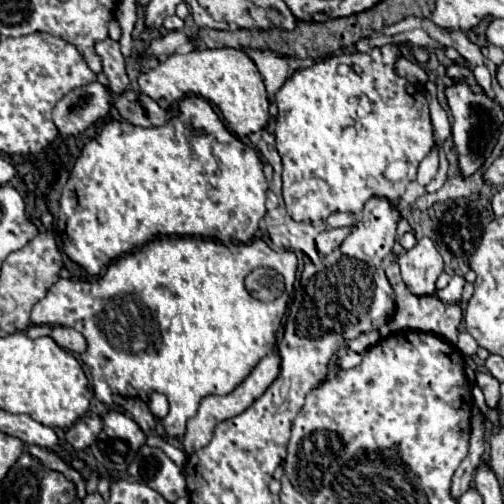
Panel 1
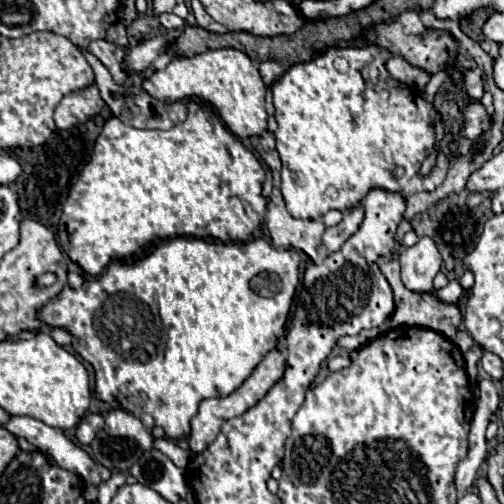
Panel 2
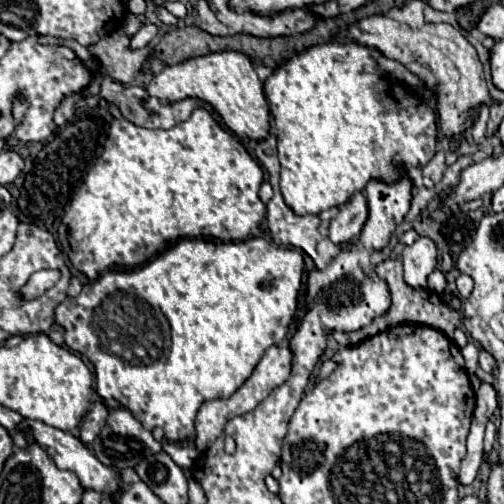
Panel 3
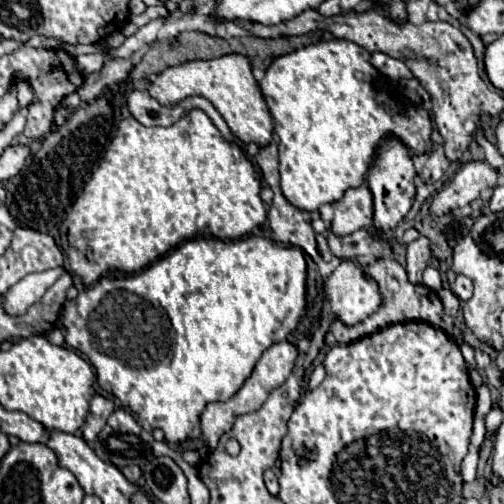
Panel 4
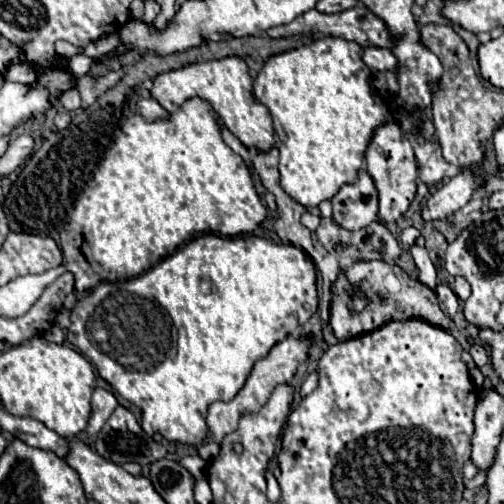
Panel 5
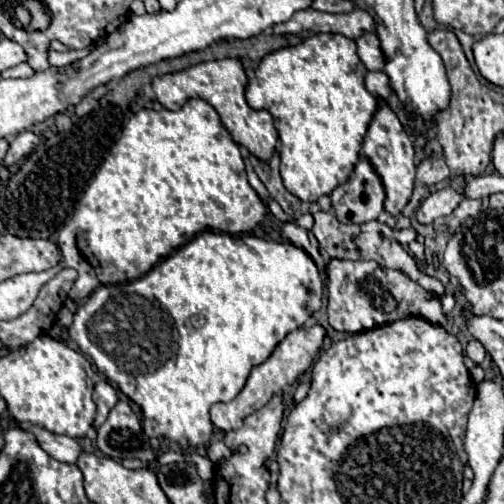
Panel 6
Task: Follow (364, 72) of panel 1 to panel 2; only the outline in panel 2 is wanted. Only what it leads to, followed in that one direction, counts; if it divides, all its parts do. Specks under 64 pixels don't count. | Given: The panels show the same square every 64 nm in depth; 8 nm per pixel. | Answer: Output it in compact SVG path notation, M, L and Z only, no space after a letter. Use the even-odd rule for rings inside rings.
M378 44L362 46L362 48L328 48L328 52L320 54L312 62L294 64L282 76L282 80L270 88L272 90L274 116L276 116L276 122L278 122L278 130L274 132L276 134L276 150L278 150L280 158L282 158L282 166L284 166L282 168L282 196L284 196L284 202L286 202L288 212L294 218L316 220L316 218L322 218L330 210L340 210L340 212L350 210L350 208L354 208L374 188L380 188L380 190L386 190L386 192L402 192L402 184L420 172L420 164L424 162L426 152L430 154L430 150L434 146L434 116L436 116L436 110L432 108L430 102L426 102L422 96L418 96L410 86L406 86L406 84L402 84L402 82L398 82L398 80L394 80L390 76L390 72L386 70L386 62L392 56L394 56L392 52L388 52L386 48L382 48ZM336 58L346 58L348 60L348 72L346 74L340 74L334 68ZM396 162L400 162L400 166L404 168L404 178L394 178Z

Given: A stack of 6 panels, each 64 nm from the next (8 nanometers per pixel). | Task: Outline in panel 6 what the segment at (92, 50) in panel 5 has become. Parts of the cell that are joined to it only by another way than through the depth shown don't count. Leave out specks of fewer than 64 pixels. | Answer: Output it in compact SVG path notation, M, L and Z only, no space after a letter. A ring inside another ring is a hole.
M90 45L82 50L71 50L68 52L50 51L48 55L48 61L51 66L55 67L66 66L71 64L73 61L77 59L81 59L87 56L92 51L93 48L94 45Z

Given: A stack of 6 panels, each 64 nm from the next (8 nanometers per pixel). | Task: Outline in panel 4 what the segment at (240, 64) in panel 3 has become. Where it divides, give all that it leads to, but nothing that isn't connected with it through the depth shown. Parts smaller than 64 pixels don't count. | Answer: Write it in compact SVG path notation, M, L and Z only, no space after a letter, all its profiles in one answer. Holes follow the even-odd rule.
M226 54L212 60L192 60L174 68L166 68L154 78L148 90L150 96L164 106L178 104L186 96L204 96L222 114L232 134L244 144L254 142L258 146L266 146L272 140L272 116L252 74L252 66L242 54Z

